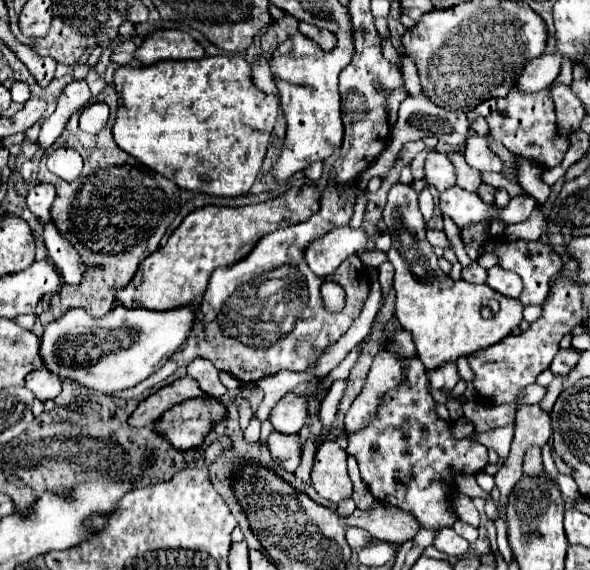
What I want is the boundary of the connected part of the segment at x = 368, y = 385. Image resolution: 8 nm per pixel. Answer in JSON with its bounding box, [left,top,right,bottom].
[345,351,403,433]

